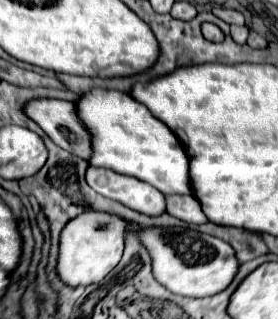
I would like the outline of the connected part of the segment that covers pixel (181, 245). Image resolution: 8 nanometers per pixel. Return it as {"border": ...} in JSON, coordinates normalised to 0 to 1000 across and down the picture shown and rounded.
{"border":[[[543,712],[507,730],[514,768],[550,812],[558,875],[629,925],[658,931],[759,931],[817,906],[860,850],[845,781],[766,737],[716,730],[680,712]]]}

